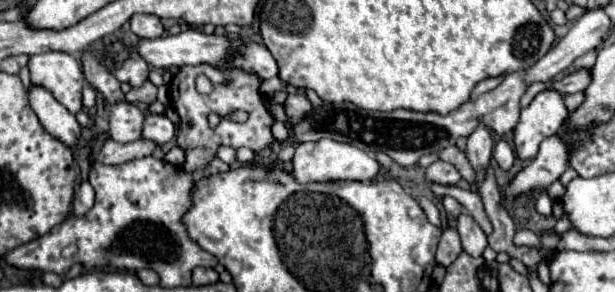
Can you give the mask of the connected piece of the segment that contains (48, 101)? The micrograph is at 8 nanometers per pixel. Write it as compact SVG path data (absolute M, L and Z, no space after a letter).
M32 86L28 94L30 94L30 106L36 112L44 130L52 138L62 140L62 144L66 144L68 148L74 148L82 132L78 120L48 90Z

